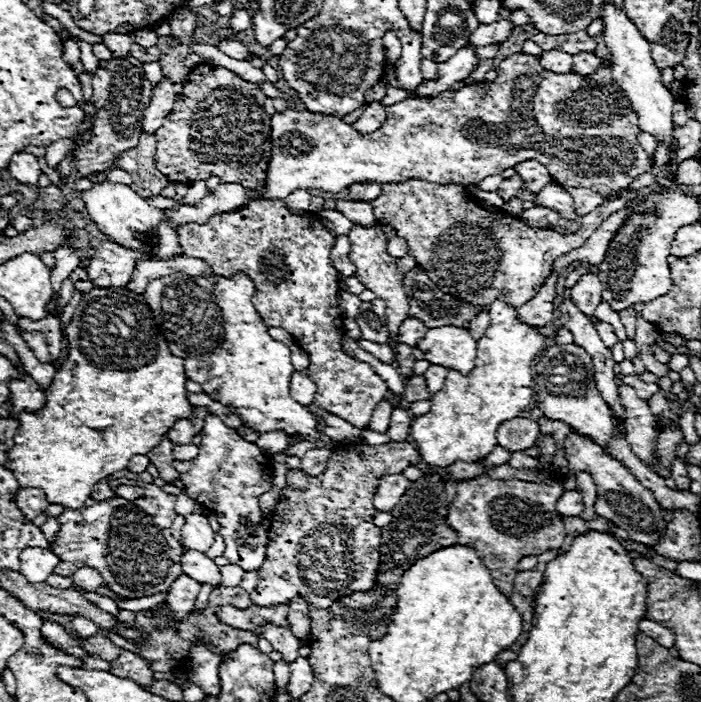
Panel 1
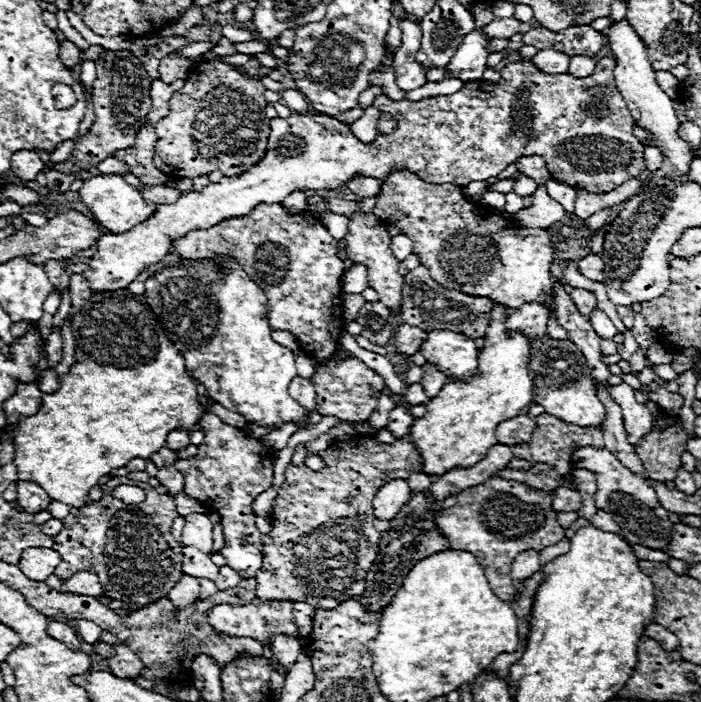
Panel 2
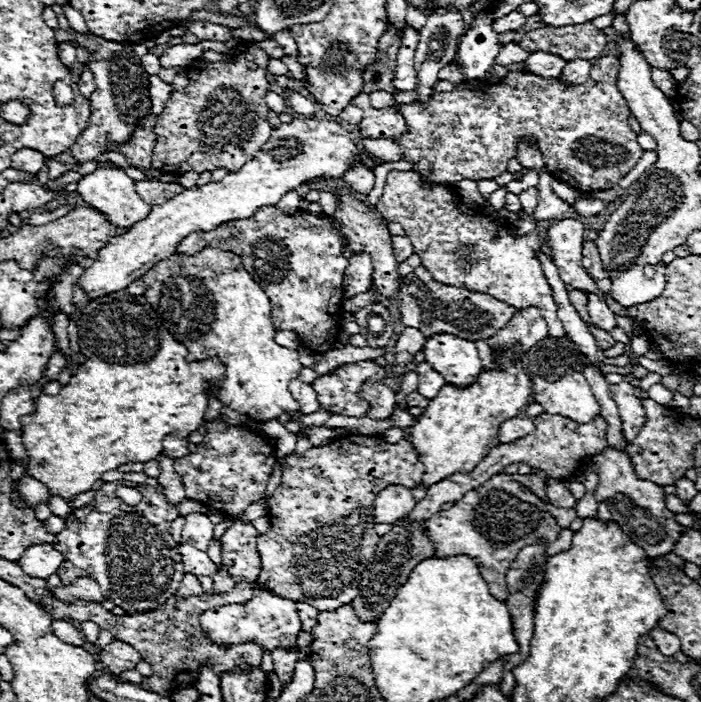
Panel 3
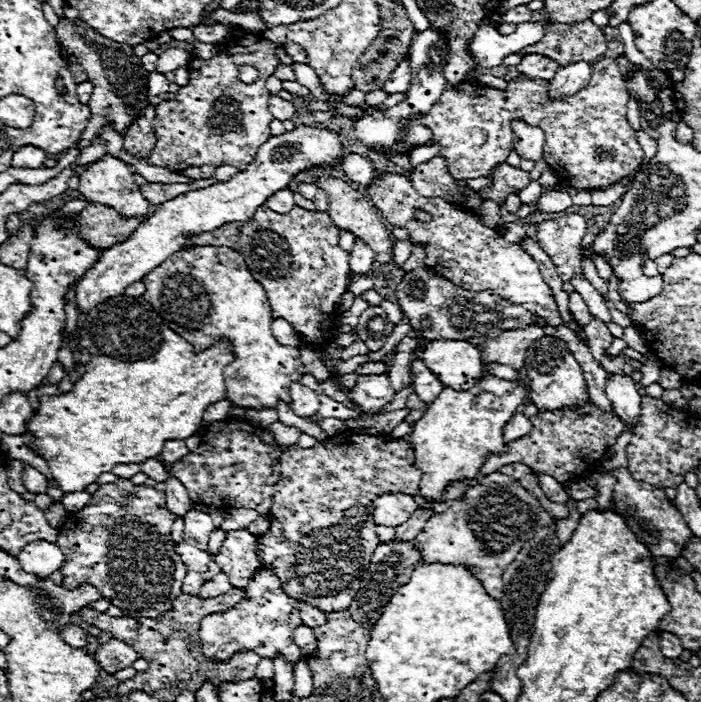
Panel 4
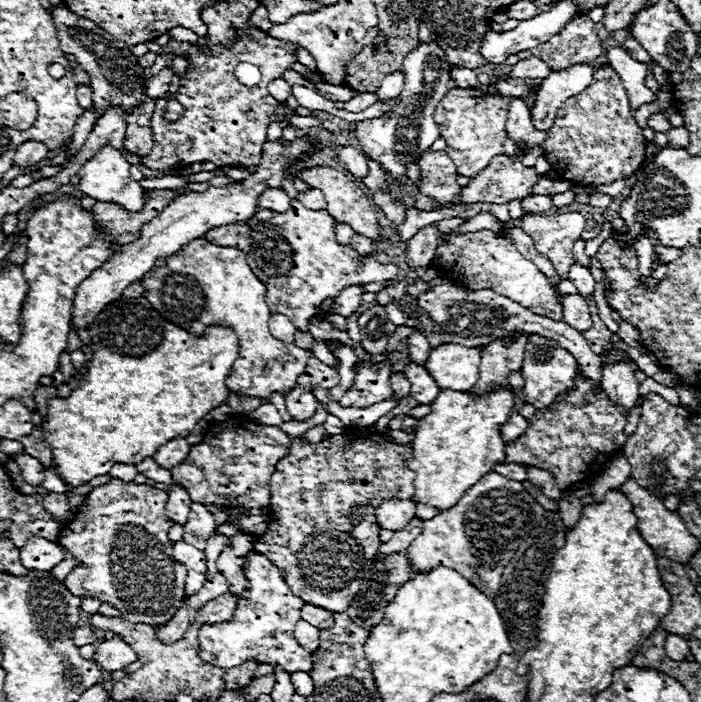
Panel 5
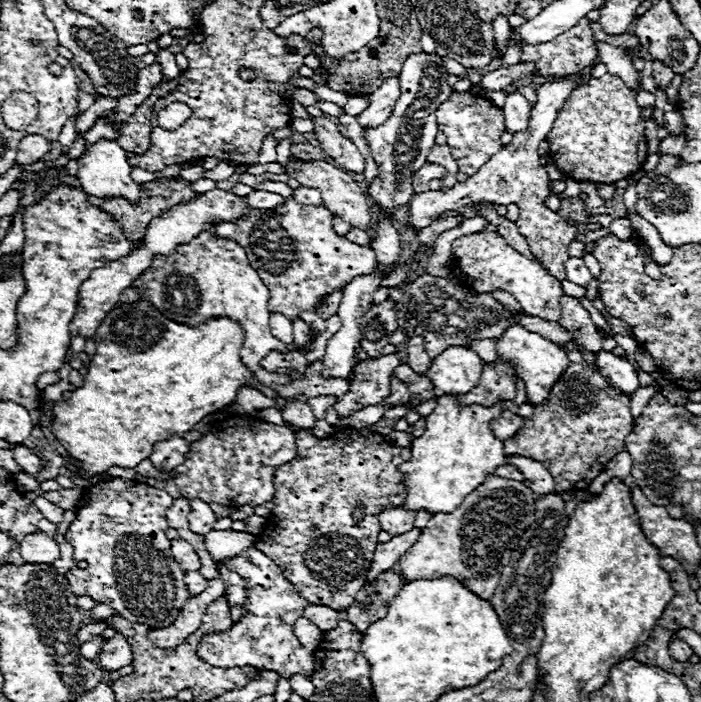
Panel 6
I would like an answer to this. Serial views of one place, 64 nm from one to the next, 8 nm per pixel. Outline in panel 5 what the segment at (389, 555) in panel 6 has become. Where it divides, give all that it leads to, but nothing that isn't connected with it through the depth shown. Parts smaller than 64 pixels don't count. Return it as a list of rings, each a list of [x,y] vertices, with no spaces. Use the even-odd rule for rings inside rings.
[[[414,518],[414,520],[412,520],[412,524],[408,524],[408,528],[402,528],[400,532],[394,532],[392,540],[380,546],[378,554],[404,552],[404,550],[412,544],[412,540],[422,532],[422,526],[424,526],[424,522],[422,522],[422,520],[418,520],[418,518]]]

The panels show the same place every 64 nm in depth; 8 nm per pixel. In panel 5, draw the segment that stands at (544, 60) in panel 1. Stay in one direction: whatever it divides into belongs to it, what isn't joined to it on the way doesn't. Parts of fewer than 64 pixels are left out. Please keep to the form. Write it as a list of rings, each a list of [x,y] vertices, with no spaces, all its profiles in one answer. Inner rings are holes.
[[[530,56],[530,58],[526,58],[526,60],[520,60],[518,64],[514,64],[512,66],[512,72],[510,72],[510,76],[512,78],[540,78],[540,80],[544,80],[544,78],[548,78],[552,74],[552,68],[548,68],[548,64],[544,64],[540,58],[536,58],[536,56]]]

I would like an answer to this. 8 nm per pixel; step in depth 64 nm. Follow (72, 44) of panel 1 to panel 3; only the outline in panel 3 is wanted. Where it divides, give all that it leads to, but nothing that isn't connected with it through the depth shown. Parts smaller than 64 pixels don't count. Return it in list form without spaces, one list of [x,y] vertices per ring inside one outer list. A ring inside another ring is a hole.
[[[60,42],[58,44],[58,52],[60,52],[60,60],[64,66],[72,66],[76,62],[76,48],[68,42]]]

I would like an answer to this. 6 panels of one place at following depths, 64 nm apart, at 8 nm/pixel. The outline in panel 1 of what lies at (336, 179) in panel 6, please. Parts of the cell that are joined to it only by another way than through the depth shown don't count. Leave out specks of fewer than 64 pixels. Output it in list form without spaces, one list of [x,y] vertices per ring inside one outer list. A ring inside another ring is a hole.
[[[374,224],[372,228],[360,228],[360,226],[354,226],[350,232],[348,232],[348,238],[350,238],[350,260],[356,264],[356,274],[360,276],[360,282],[372,290],[378,298],[384,298],[388,308],[386,308],[386,324],[388,324],[388,332],[390,332],[390,340],[388,340],[388,346],[394,350],[396,354],[396,362],[398,362],[398,372],[404,376],[404,378],[410,378],[412,376],[412,368],[414,368],[414,348],[408,348],[406,344],[400,344],[398,342],[398,328],[402,324],[402,320],[408,316],[408,296],[404,292],[404,284],[402,284],[402,274],[396,270],[396,262],[394,258],[386,252],[386,236],[384,232],[380,230],[380,224]]]

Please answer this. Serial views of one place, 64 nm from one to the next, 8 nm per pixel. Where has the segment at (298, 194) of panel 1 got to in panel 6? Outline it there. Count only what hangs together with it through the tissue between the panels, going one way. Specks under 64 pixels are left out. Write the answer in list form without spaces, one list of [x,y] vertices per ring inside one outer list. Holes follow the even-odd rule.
[[[254,190],[248,194],[248,204],[252,208],[260,208],[260,210],[278,208],[284,204],[284,196],[274,194],[274,192],[266,192],[266,190]]]

